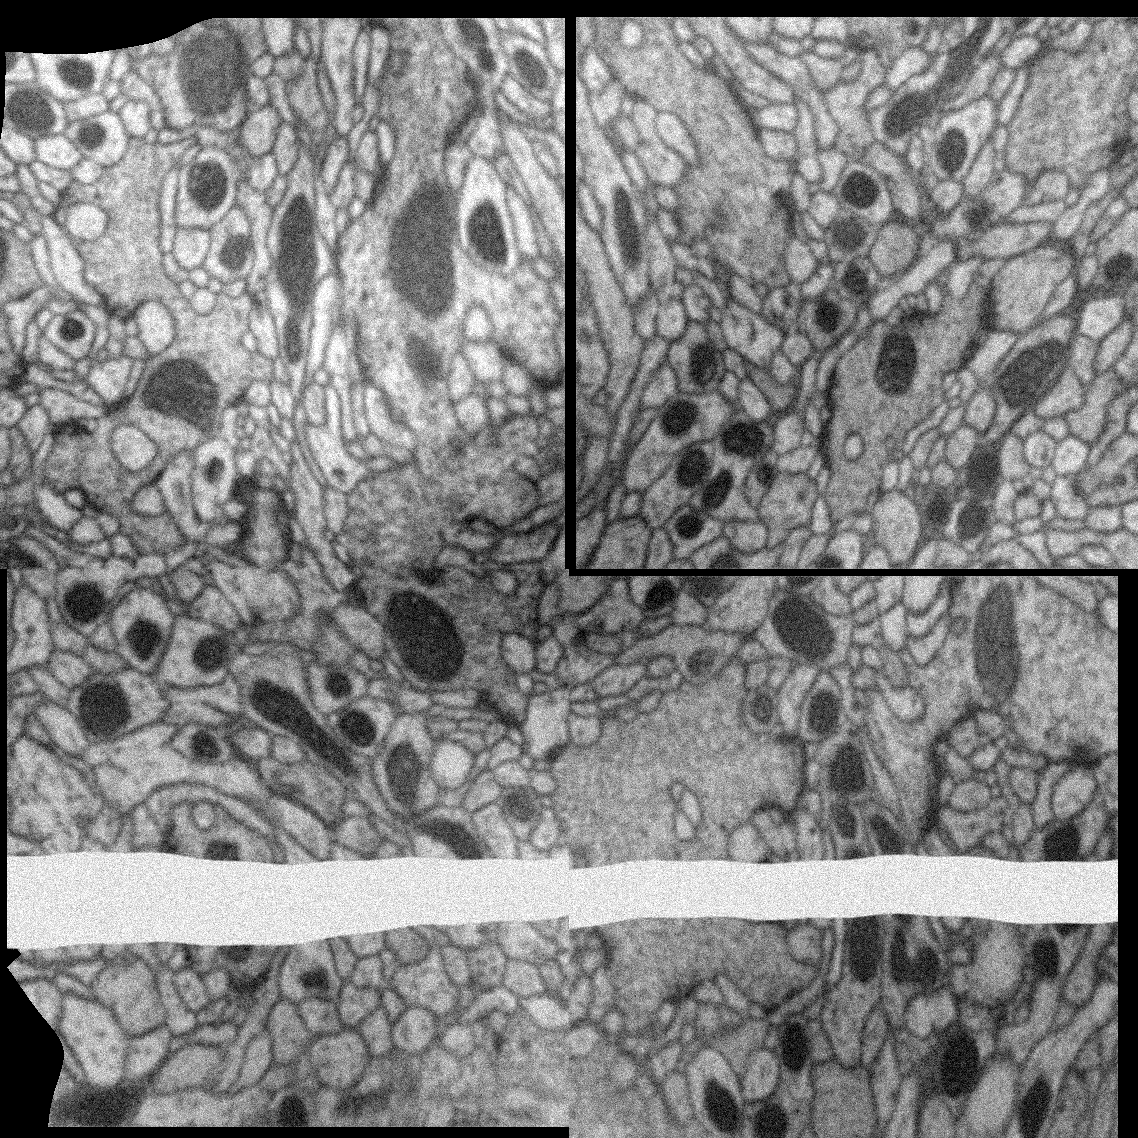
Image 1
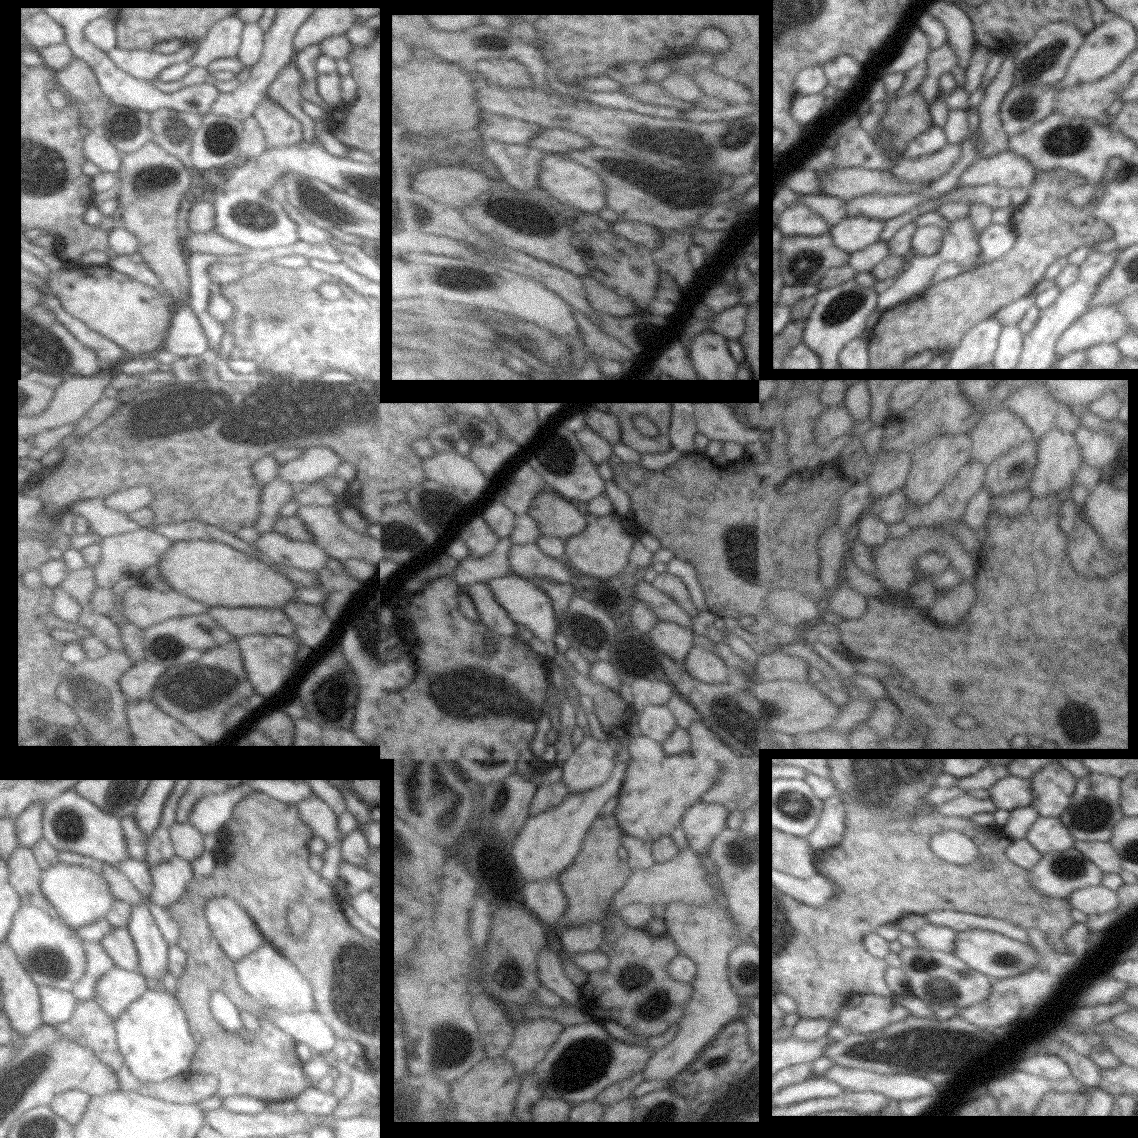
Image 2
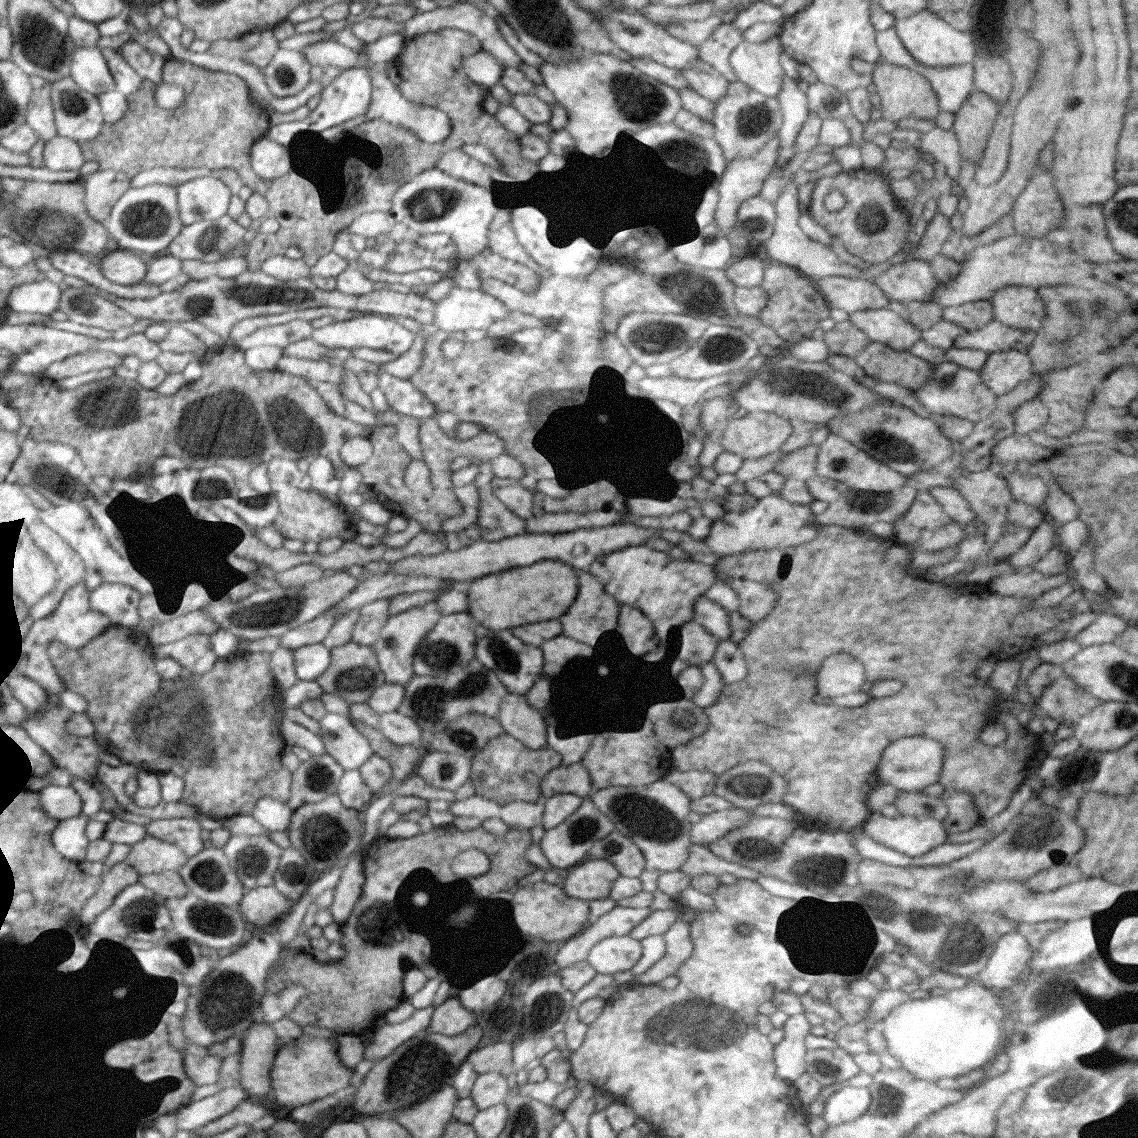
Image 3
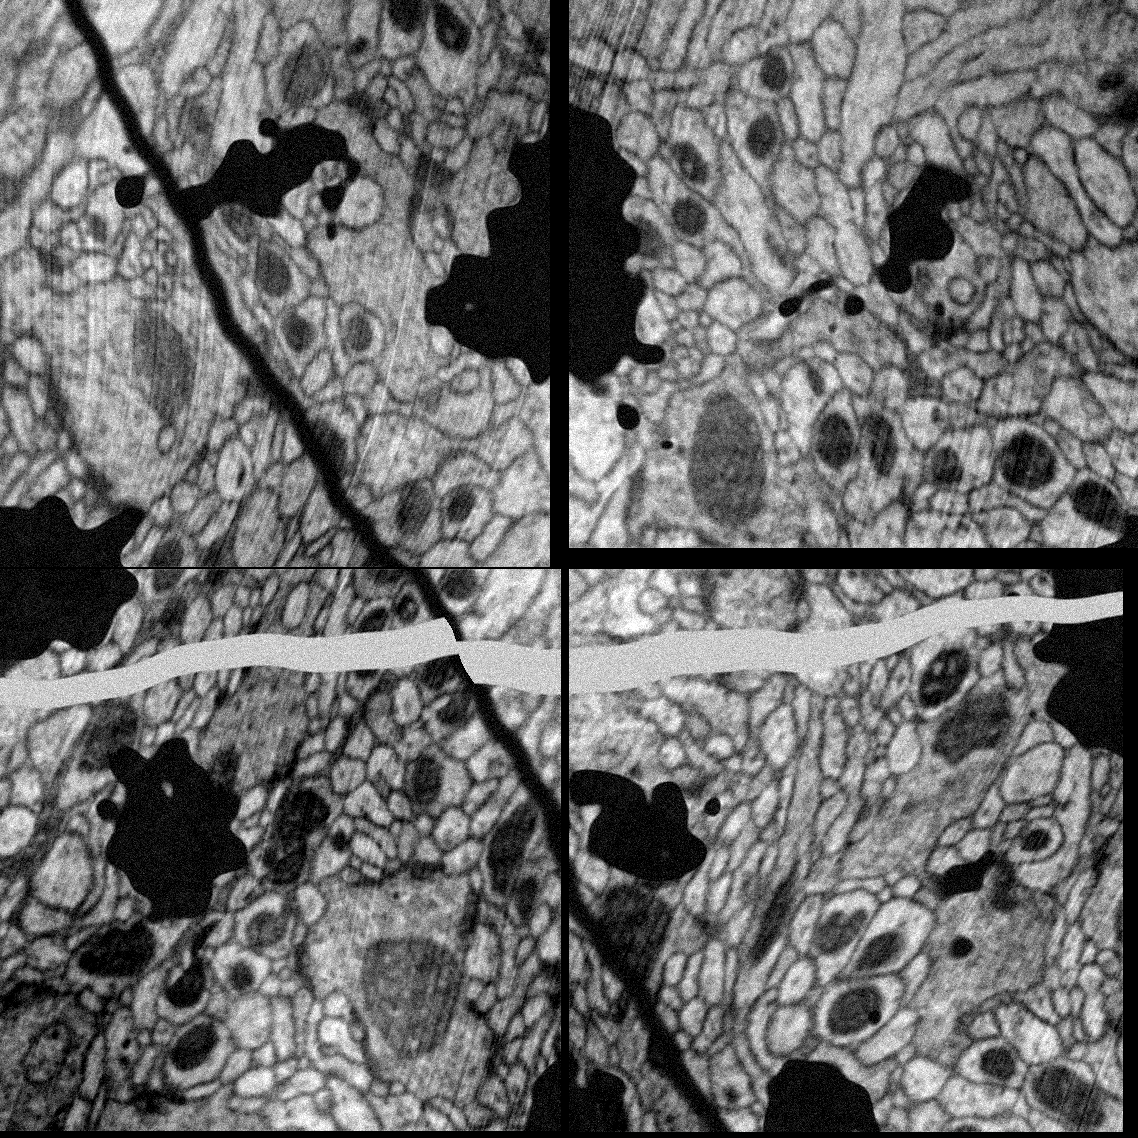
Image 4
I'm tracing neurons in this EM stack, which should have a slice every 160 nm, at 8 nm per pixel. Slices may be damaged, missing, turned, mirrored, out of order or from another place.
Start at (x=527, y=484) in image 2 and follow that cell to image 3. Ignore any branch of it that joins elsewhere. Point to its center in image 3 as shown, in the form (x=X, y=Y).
(x=628, y=858)

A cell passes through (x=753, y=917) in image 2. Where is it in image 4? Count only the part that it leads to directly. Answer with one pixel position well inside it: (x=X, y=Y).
(x=1070, y=404)

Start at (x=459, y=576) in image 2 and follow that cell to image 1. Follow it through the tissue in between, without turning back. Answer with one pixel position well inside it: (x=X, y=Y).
(x=893, y=624)

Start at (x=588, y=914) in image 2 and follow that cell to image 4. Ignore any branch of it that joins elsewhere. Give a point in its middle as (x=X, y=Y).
(x=1049, y=207)

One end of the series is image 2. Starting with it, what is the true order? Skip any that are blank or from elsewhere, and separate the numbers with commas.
2, 1, 3, 4

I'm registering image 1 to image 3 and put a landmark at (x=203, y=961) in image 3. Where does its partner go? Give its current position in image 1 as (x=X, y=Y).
(x=943, y=187)

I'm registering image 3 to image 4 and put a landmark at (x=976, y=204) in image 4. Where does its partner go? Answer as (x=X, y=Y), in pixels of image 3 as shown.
(x=904, y=160)

